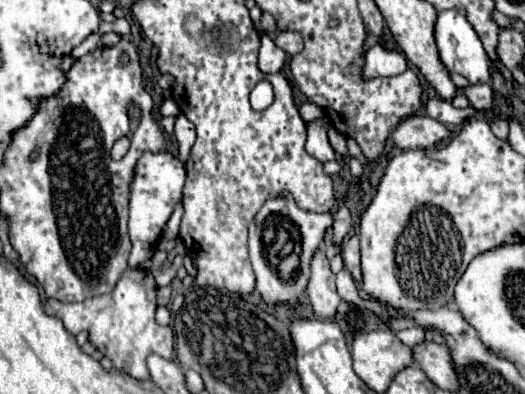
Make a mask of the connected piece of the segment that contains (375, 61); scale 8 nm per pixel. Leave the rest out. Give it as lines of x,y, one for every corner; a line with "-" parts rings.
380,45
372,47
366,53
366,63
364,63
364,73
372,77
392,77
400,75
406,71
406,59
400,51
388,51

